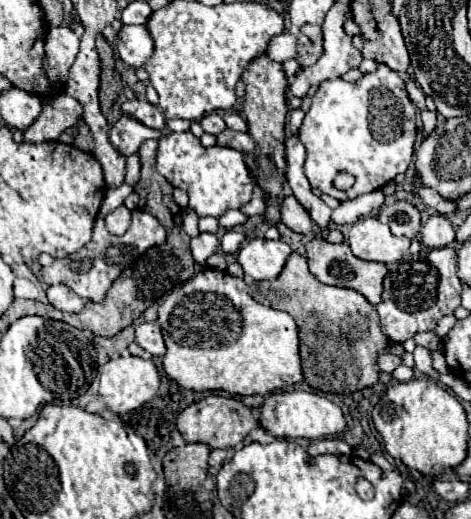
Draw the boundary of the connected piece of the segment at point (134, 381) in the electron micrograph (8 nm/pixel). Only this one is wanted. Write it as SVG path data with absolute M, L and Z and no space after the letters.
M123 353L121 357L107 361L101 369L99 393L105 401L105 405L117 415L139 409L143 403L151 401L157 395L157 389L159 389L159 371L153 365L153 361Z

